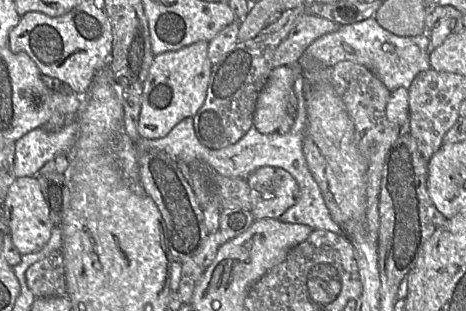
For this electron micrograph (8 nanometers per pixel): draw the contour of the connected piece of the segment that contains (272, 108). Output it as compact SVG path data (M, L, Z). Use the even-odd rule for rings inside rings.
M289 66L274 67L256 101L253 126L262 134L276 132L286 113L286 104L294 83Z

